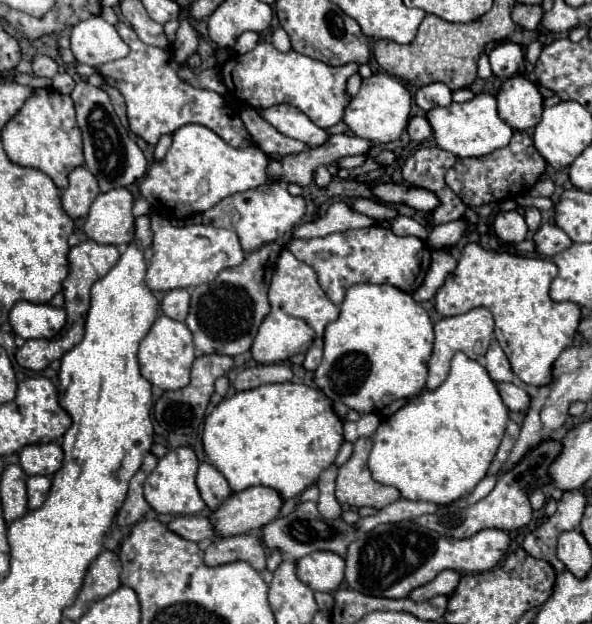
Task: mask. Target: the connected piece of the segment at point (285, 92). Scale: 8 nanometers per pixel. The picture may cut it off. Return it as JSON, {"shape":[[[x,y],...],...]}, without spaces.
{"shape":[[[261,41],[253,51],[235,57],[231,81],[235,85],[235,93],[255,109],[269,109],[273,105],[287,103],[303,111],[315,125],[329,129],[341,121],[343,109],[351,101],[345,93],[345,83],[353,73],[357,73],[357,65],[329,67],[323,61],[313,61],[293,49],[281,53],[271,43]]]}

